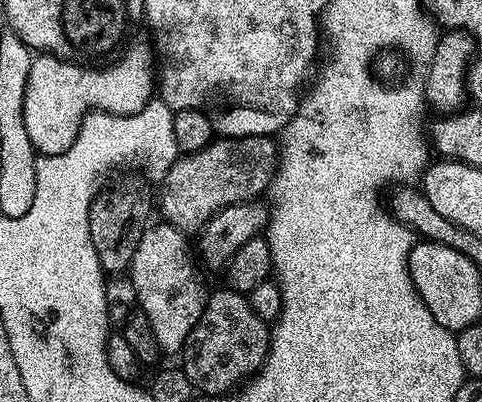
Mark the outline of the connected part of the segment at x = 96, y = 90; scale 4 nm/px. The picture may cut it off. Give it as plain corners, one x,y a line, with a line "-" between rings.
150,43
135,44
116,64
106,64
84,66
50,54
39,54
32,59
22,115
29,142
39,156
69,150
89,112
98,110
128,116
140,112
156,95
157,60

